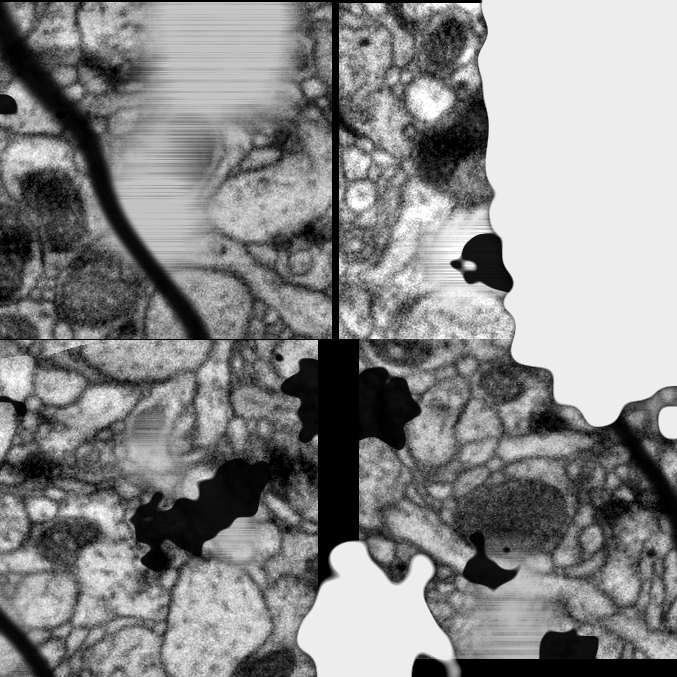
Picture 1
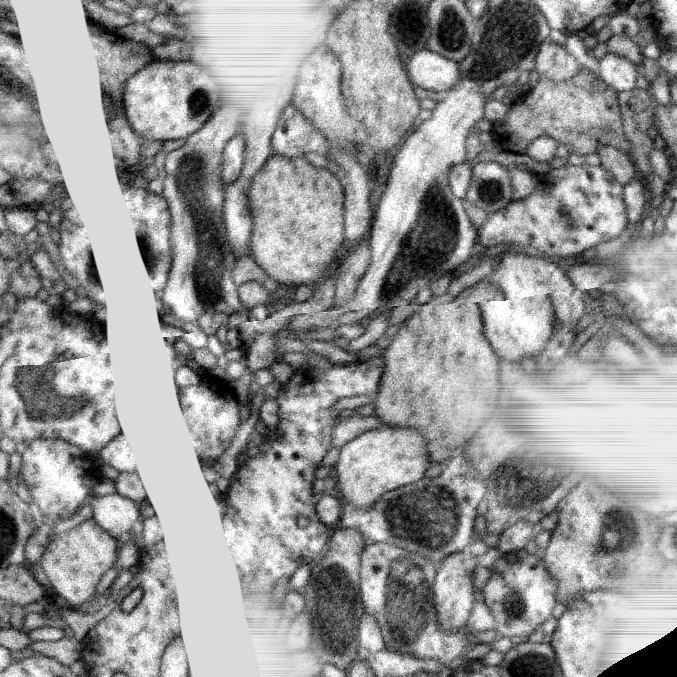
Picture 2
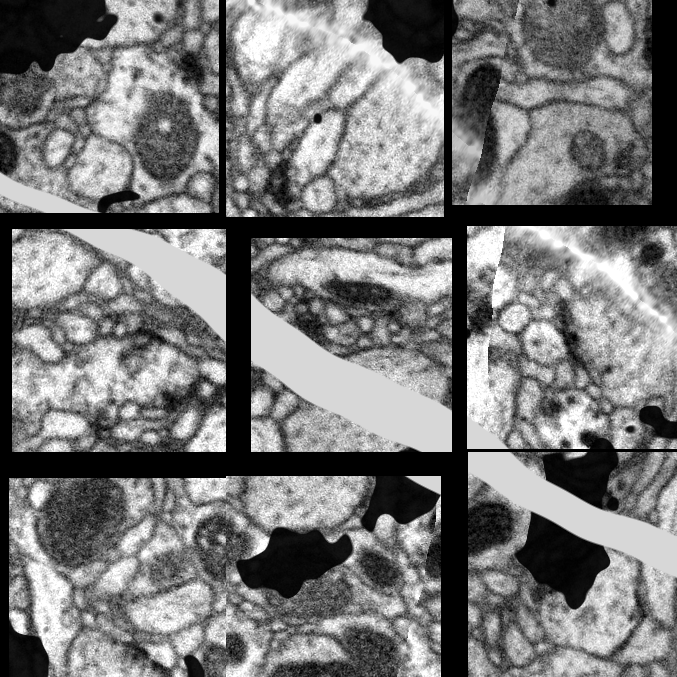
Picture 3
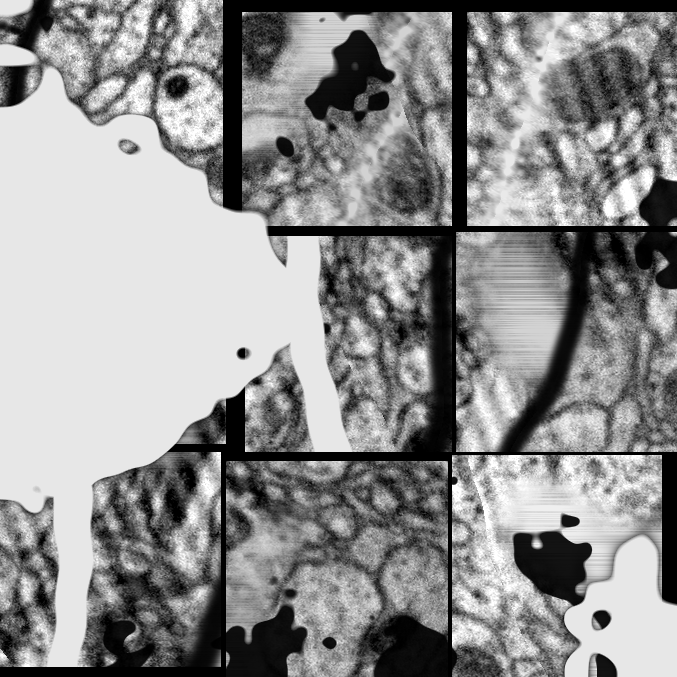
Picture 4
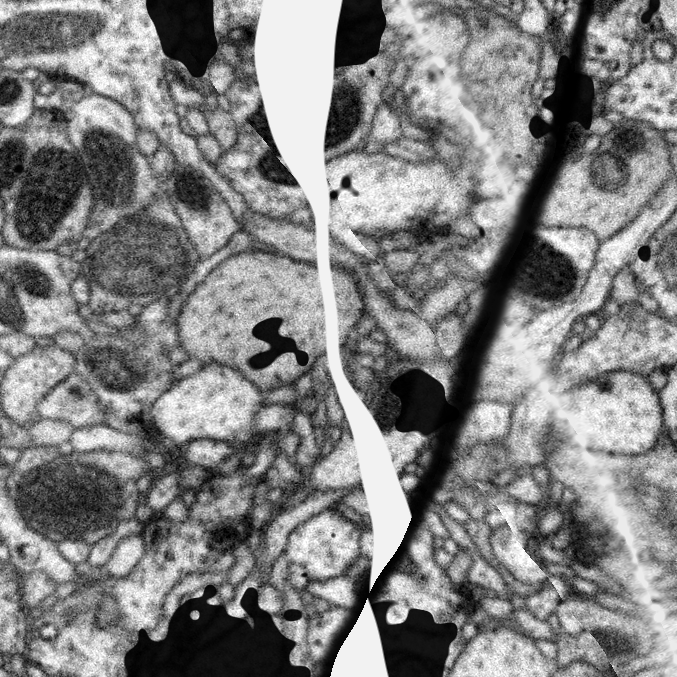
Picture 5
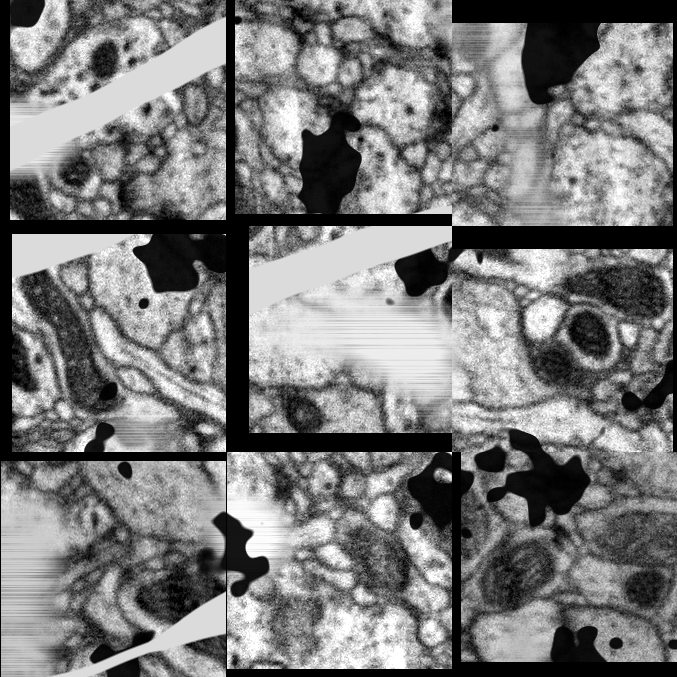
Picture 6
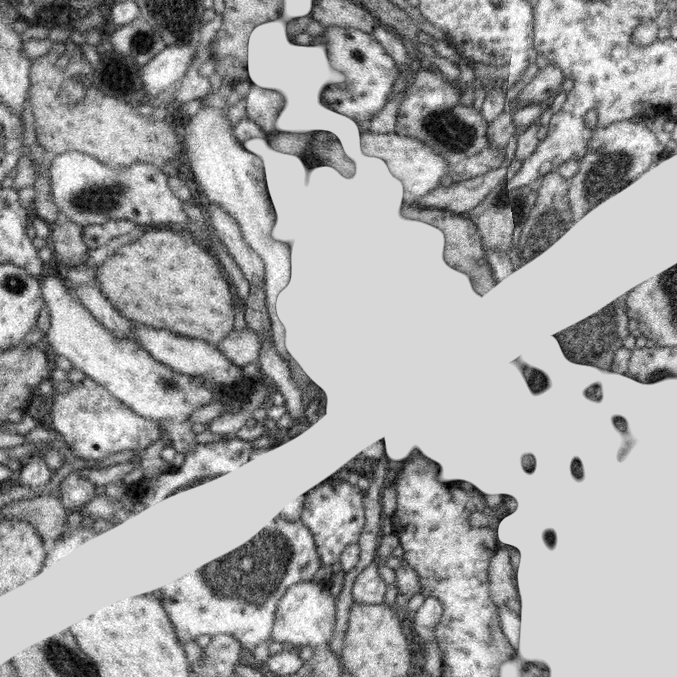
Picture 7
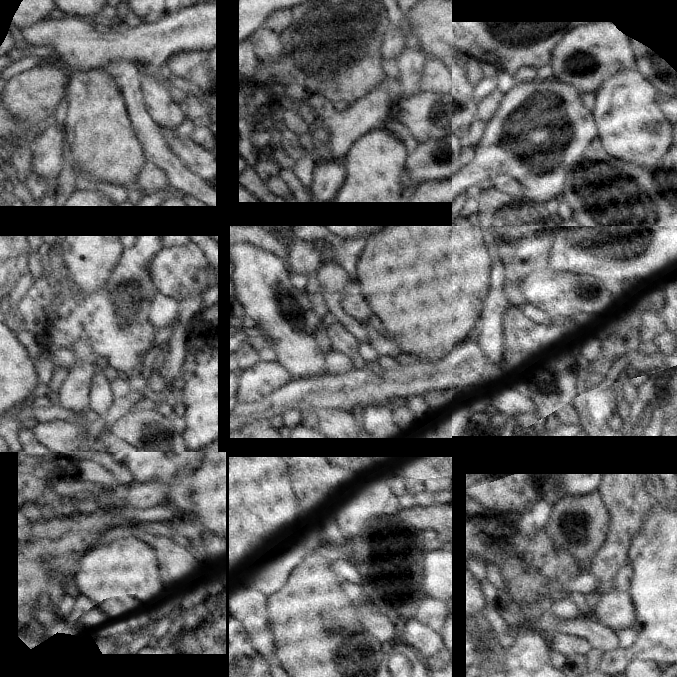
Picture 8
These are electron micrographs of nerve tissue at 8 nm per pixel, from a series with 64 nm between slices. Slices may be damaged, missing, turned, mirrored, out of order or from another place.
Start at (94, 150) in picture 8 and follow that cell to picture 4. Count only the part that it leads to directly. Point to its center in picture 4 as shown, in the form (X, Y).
(374, 440)

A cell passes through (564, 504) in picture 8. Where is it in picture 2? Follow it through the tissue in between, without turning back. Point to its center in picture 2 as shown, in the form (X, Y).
(617, 163)

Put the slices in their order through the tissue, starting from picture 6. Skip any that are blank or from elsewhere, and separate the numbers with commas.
6, 2, 4, 7, 3, 5, 1, 8

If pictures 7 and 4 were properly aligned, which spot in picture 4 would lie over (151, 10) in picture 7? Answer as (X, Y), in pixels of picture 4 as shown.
(557, 268)

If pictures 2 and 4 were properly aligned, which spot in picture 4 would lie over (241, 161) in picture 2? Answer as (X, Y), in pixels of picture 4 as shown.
(103, 83)

